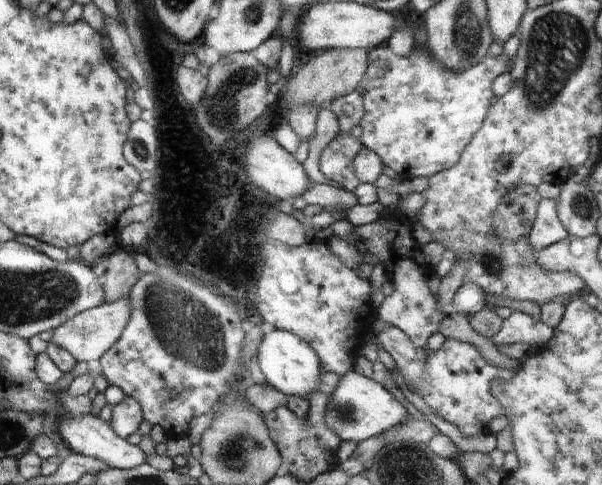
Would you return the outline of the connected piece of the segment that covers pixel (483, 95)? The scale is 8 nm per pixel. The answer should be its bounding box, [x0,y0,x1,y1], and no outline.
[358,37,513,180]

